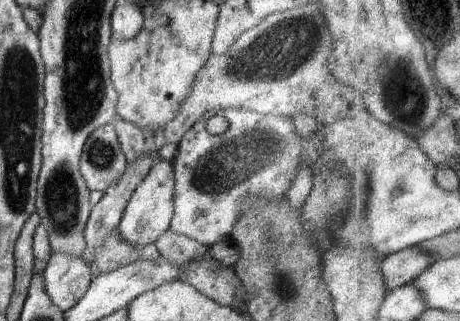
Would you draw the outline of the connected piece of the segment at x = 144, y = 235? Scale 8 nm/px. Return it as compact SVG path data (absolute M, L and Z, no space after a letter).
M158 160L154 162L154 166L150 168L150 172L143 178L138 188L134 190L134 194L128 200L128 206L122 214L122 220L118 224L120 236L124 242L128 242L130 246L146 246L158 240L158 236L162 232L166 232L170 226L174 209L173 209L173 164L166 160Z

